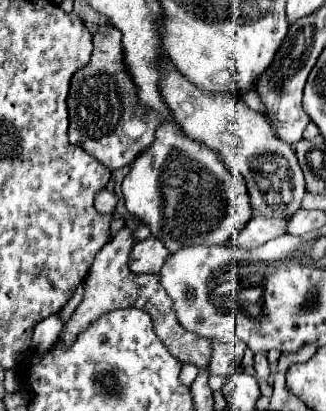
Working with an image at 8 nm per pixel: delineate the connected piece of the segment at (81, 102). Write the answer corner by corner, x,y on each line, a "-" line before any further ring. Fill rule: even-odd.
103,25
93,35
91,61
73,75
67,97
69,107
69,143
79,145
111,171
131,165
139,151
153,141
159,115
137,103
137,91
123,67
121,33
111,25

